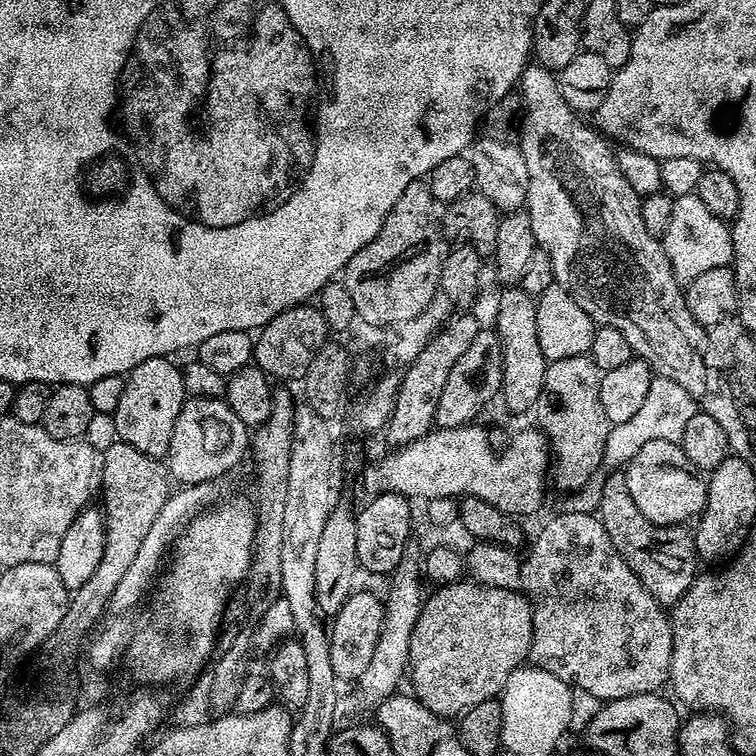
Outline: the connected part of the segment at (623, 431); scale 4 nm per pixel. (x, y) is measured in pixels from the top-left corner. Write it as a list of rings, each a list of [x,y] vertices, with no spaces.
[[[656,376],[650,382],[650,391],[646,395],[646,400],[638,409],[638,414],[629,421],[621,424],[613,424],[610,434],[606,438],[606,450],[604,451],[603,467],[608,470],[623,469],[646,446],[646,442],[655,440],[665,440],[666,442],[680,442],[683,438],[683,431],[686,422],[693,418],[698,411],[698,405],[678,382],[670,382],[670,378]]]

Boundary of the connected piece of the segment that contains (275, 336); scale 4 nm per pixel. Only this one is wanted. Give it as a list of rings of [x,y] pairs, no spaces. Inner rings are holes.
[[[299,304],[278,314],[259,329],[254,340],[254,363],[270,378],[299,381],[308,373],[314,354],[329,339],[330,329],[319,307]]]

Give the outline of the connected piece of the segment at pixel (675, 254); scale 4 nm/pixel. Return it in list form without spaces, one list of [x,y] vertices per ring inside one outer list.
[[[695,194],[677,196],[673,199],[670,226],[666,226],[666,234],[662,238],[662,243],[670,258],[670,266],[677,280],[681,282],[692,281],[706,270],[733,263],[732,233],[729,225],[719,220],[714,214],[710,214],[702,198],[698,198]]]

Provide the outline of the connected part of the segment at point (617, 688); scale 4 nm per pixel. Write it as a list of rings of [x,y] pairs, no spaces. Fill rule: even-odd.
[[[561,510],[540,528],[528,557],[520,566],[520,588],[532,605],[533,665],[554,674],[573,689],[581,688],[601,702],[643,692],[659,693],[669,683],[672,657],[672,622],[669,613],[638,582],[638,574],[626,566],[599,515]]]

